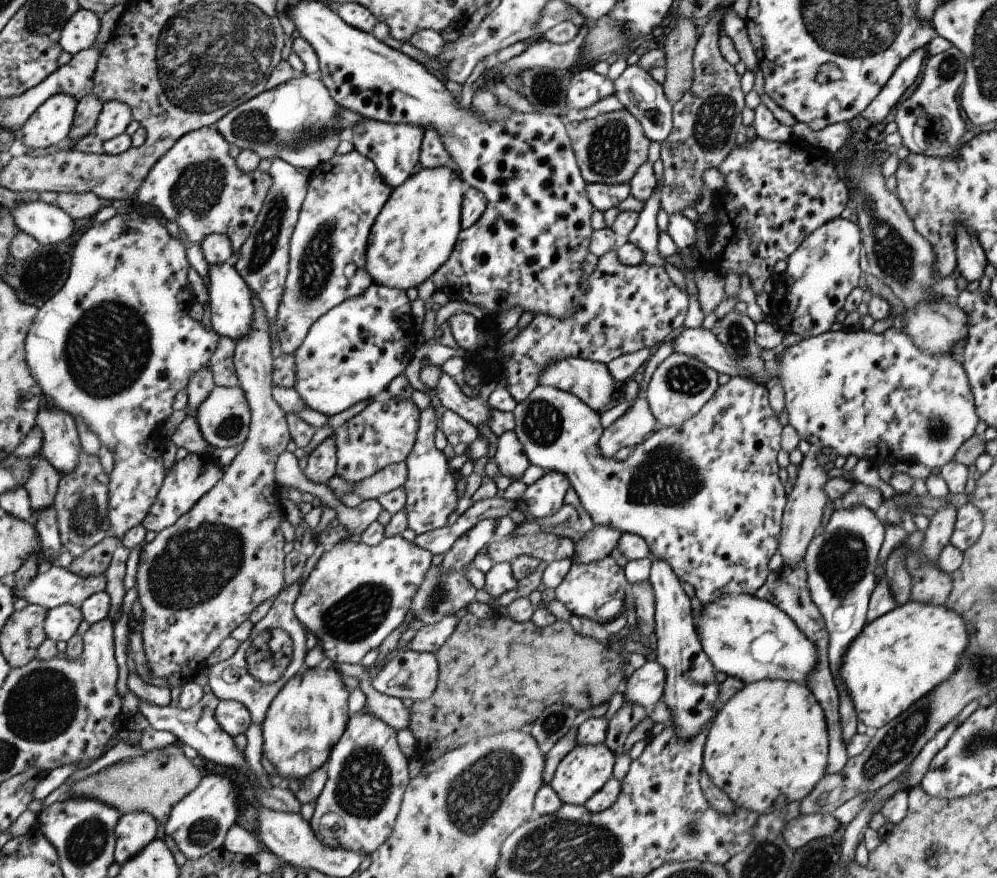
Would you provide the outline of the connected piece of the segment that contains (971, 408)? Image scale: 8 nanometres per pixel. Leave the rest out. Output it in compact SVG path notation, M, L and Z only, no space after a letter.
M858 325L849 329L837 330L837 332L826 331L815 337L805 337L797 344L789 346L781 351L779 356L776 356L772 361L767 363L765 368L765 385L768 387L777 382L783 390L783 398L785 399L784 412L787 414L787 424L791 426L799 440L803 440L810 445L813 453L826 452L833 457L844 456L847 458L852 455L857 460L864 459L876 468L884 462L890 463L892 466L900 460L907 460L911 464L921 464L933 470L939 469L941 466L952 462L959 446L971 438L974 434L975 427L979 422L979 416L975 414L975 404L965 370L961 368L960 359L952 357L948 354L927 354L921 352L909 338L909 334L903 334L901 328L891 326L891 328L881 332L881 334L873 334L865 332Z

